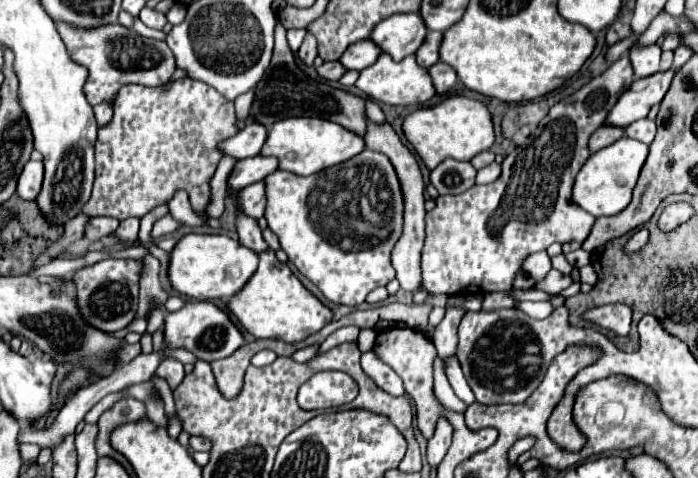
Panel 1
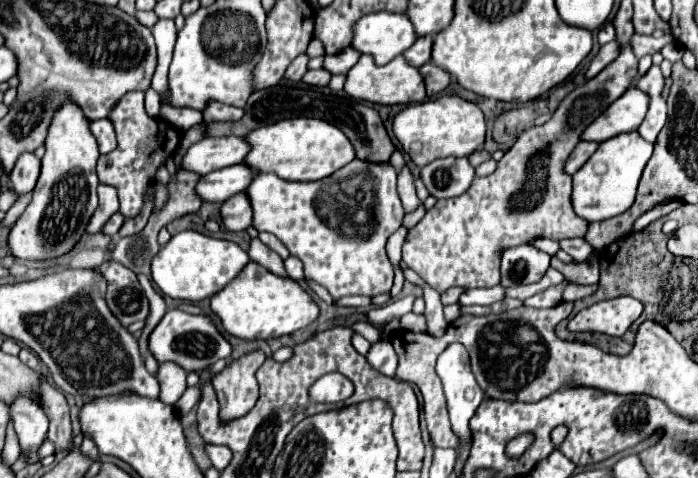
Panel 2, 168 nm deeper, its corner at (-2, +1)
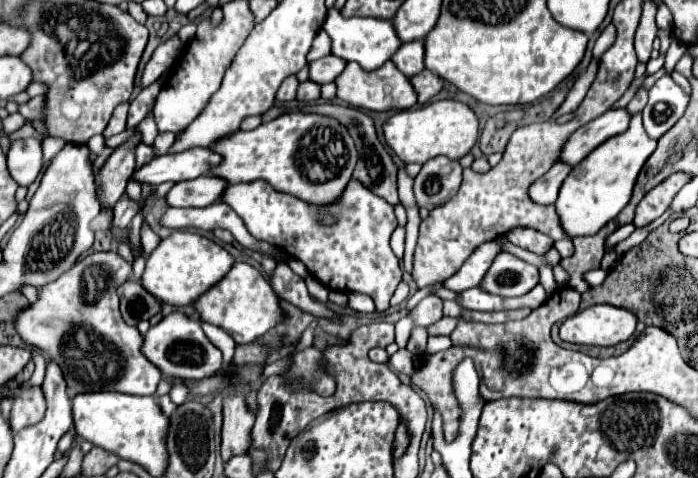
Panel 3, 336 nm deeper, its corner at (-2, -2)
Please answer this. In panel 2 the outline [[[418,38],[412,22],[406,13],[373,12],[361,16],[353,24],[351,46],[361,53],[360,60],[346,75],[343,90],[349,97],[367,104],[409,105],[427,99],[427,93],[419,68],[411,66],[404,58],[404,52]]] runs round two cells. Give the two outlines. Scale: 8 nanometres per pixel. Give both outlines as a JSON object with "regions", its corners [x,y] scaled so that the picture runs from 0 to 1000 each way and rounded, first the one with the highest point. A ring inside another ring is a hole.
{"regions":[[[[544,23],[517,33],[516,42],[506,50],[503,96],[517,113],[533,115],[539,134],[549,136],[564,126],[566,117],[577,115],[596,88],[597,79],[592,50],[582,27]]],[[[517,113],[516,126],[510,128],[507,140],[496,157],[496,172],[491,188],[500,203],[526,218],[586,220],[600,215],[612,207],[612,195],[600,142],[583,132],[579,115],[566,117],[556,134],[543,136],[533,115]]]]}

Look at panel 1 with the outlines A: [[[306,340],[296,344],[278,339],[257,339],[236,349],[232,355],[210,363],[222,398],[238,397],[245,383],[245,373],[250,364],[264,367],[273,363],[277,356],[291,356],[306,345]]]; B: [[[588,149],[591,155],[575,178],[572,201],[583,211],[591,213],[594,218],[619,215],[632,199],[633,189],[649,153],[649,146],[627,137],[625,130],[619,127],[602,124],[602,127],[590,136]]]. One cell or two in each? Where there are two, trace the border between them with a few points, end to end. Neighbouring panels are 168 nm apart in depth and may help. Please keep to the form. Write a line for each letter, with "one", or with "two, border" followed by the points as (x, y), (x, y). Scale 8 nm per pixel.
A: two, border (277, 355), (270, 349), (263, 349), (250, 360), (251, 363)
B: two, border (624, 133), (610, 144), (596, 152), (590, 153)

